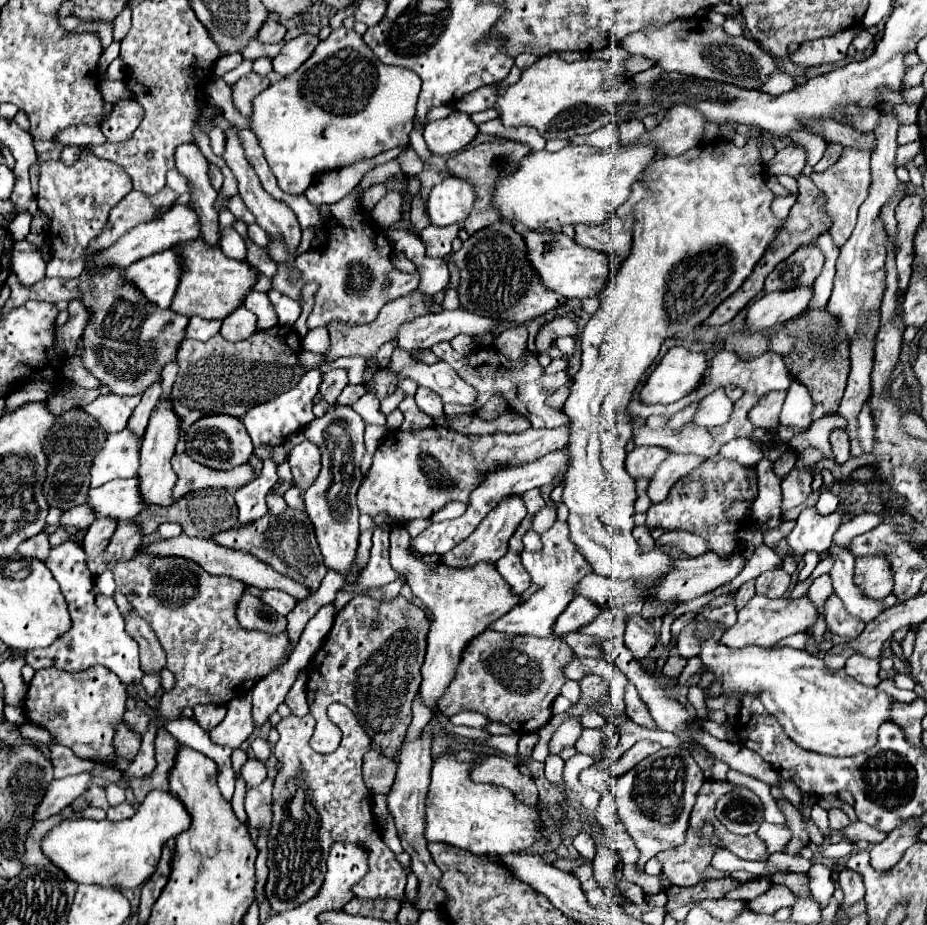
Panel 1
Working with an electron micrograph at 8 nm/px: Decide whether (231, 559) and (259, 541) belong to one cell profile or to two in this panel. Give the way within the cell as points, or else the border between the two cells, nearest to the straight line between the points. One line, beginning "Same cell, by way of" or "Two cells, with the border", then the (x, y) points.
Two cells, with the border (211, 538), (220, 546), (250, 552), (256, 558), (269, 564), (276, 572), (296, 582), (305, 584), (313, 593)

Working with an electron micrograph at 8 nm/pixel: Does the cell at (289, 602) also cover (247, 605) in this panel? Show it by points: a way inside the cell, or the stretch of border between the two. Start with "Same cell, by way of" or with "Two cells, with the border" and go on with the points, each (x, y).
Two cells, with the border (260, 598), (264, 604), (271, 606), (278, 614), (281, 614), (282, 616), (286, 617)

